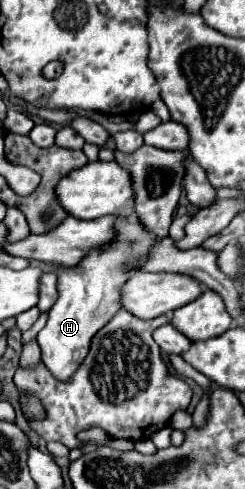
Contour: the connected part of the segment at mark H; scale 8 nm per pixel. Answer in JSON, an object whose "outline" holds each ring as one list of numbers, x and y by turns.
{"outline":[[120,216,120,240,116,240,112,250,92,252,92,256,86,256,80,266,56,270,60,276,60,296,48,312,46,326,38,334,42,364,52,372,56,380,68,382,72,378,72,374,86,358,94,334,106,326,108,320,120,310,120,286,132,274,124,272,124,260,136,260,136,256,144,256,144,252,148,252,154,242,156,240,148,238,136,216]]}

